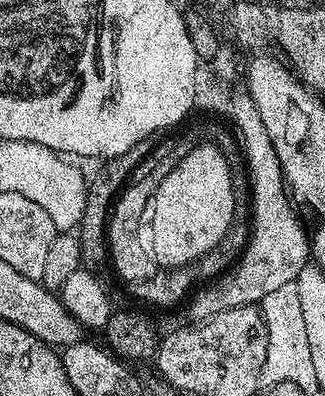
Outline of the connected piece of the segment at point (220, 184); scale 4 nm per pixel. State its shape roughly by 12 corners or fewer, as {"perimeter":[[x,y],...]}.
{"perimeter":[[198,144],[157,188],[152,252],[206,259],[235,221],[231,169]]}

